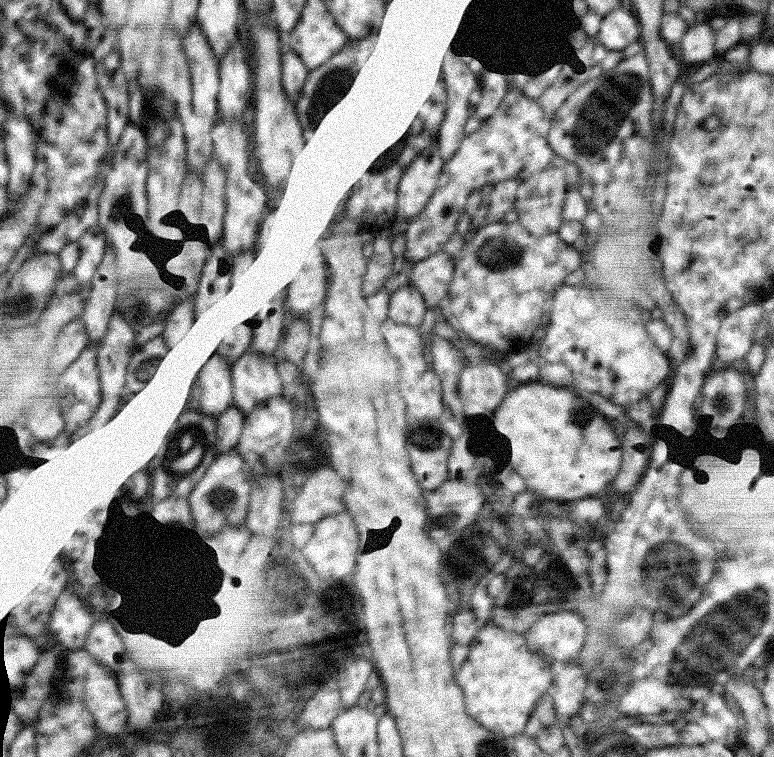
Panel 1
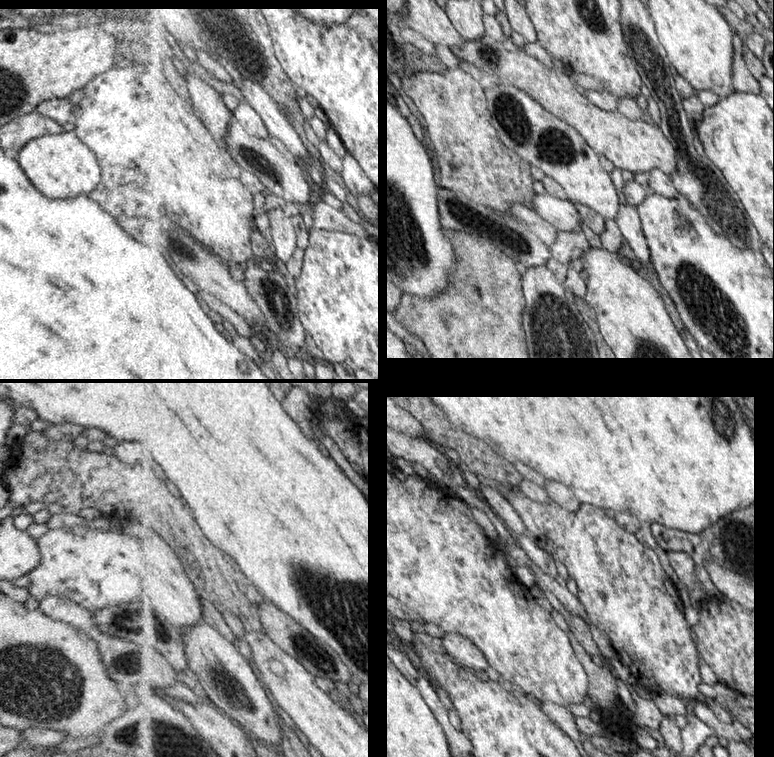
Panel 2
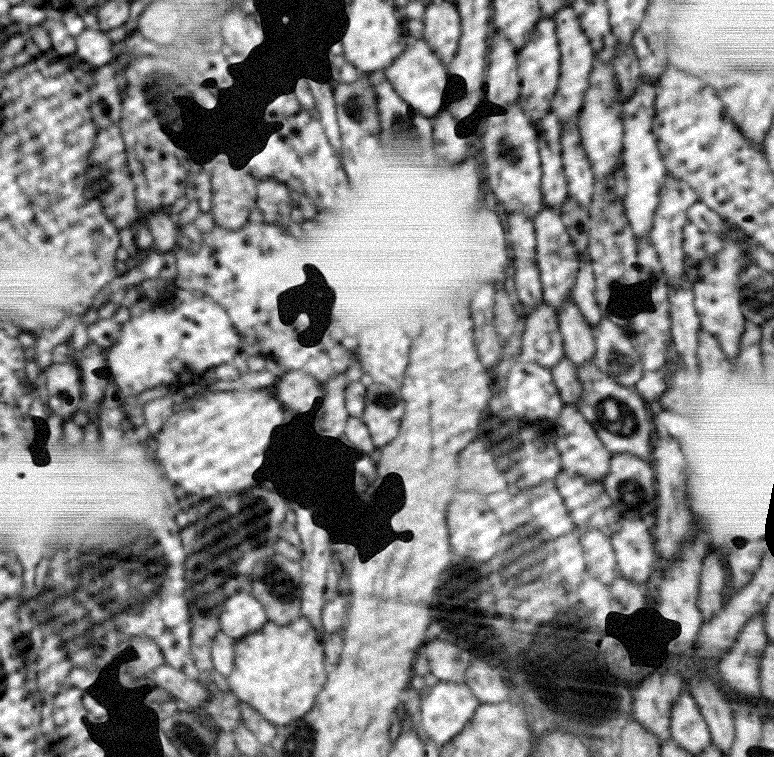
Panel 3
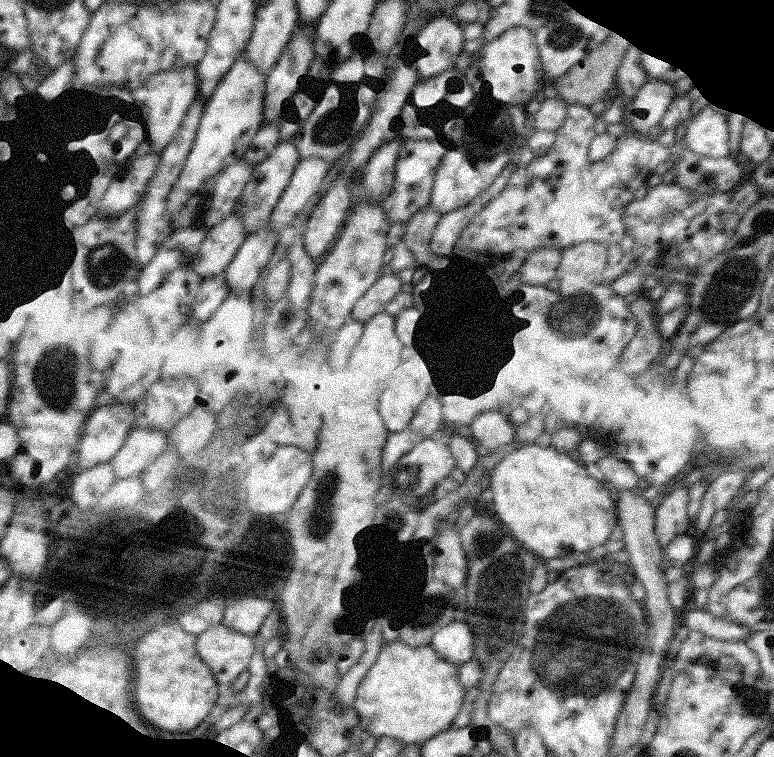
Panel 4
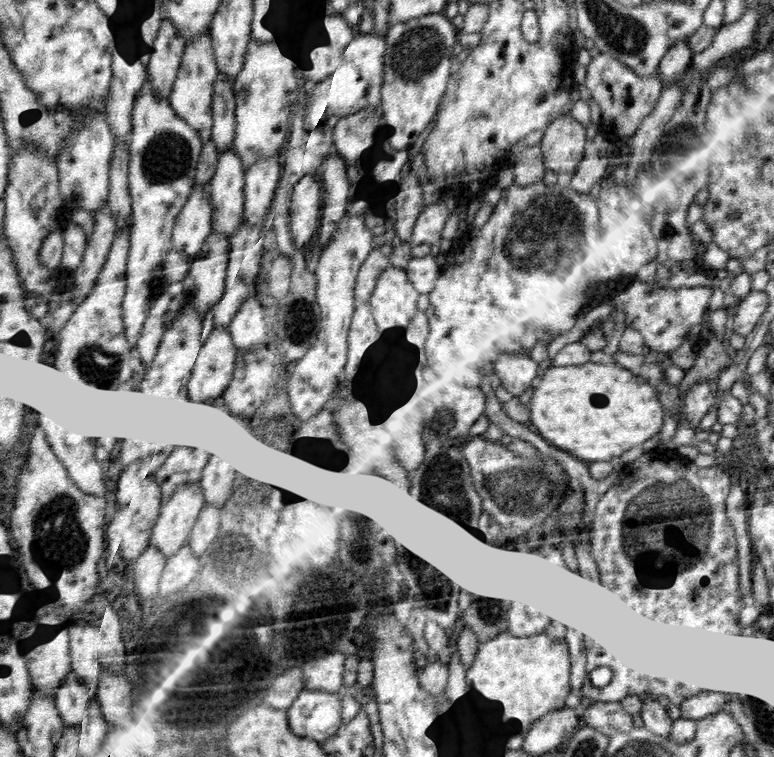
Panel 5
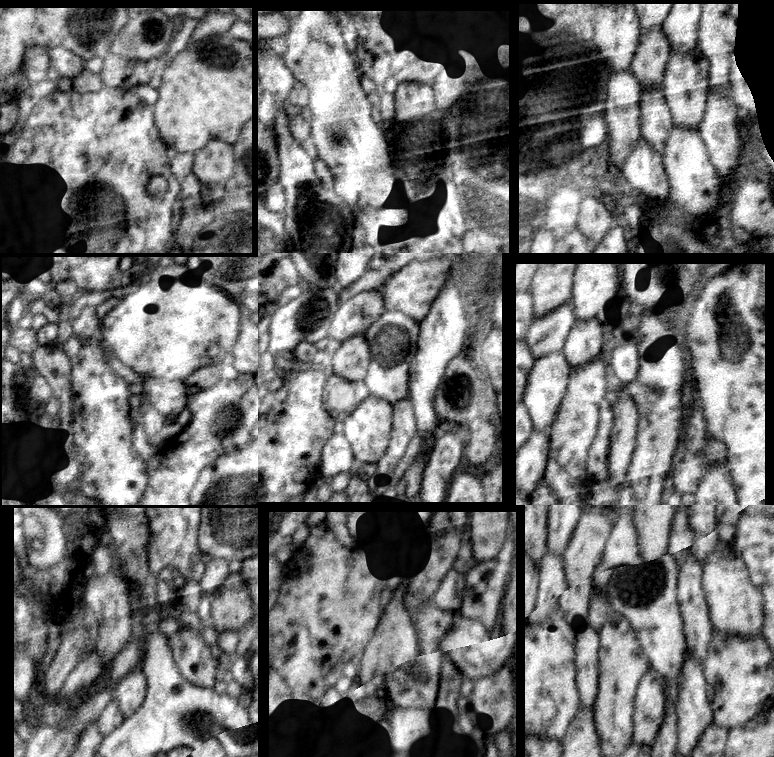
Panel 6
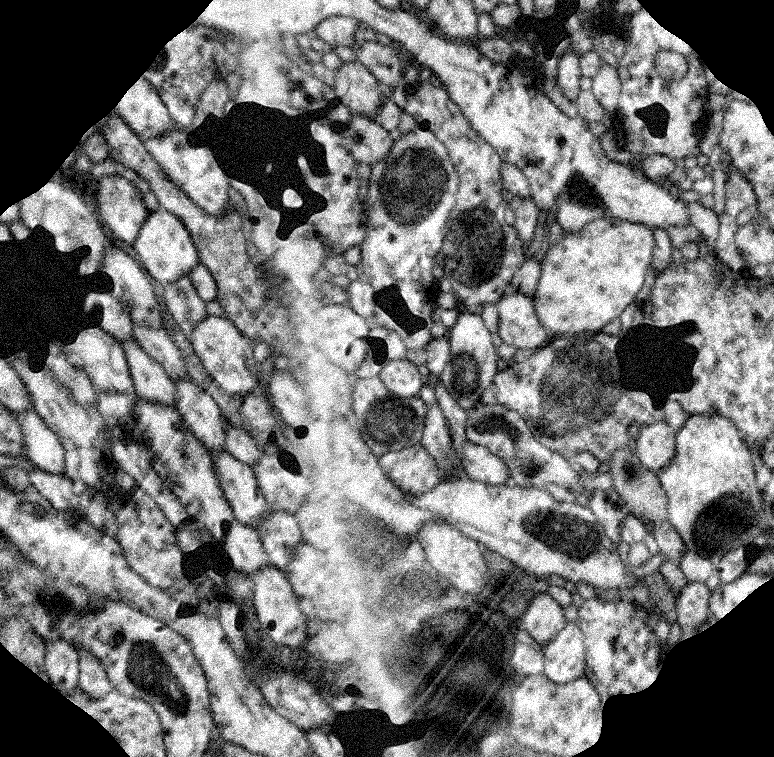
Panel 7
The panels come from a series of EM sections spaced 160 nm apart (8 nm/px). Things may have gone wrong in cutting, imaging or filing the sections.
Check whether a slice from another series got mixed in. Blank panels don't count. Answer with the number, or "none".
2

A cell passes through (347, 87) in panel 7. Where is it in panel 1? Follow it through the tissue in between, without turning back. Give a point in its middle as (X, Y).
(540, 200)

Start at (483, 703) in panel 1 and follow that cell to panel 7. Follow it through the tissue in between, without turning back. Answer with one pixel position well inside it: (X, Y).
(713, 499)

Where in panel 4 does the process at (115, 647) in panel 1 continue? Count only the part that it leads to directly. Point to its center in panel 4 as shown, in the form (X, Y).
(2, 444)

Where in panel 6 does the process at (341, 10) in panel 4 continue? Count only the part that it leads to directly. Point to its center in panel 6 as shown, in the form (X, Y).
(581, 754)

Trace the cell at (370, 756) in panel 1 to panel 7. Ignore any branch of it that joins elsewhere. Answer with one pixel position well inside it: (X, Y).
(564, 656)

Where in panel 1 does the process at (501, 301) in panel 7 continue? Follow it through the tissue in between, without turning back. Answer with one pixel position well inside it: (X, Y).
(482, 389)

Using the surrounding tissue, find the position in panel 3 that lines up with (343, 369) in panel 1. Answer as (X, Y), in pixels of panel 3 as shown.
(458, 343)

